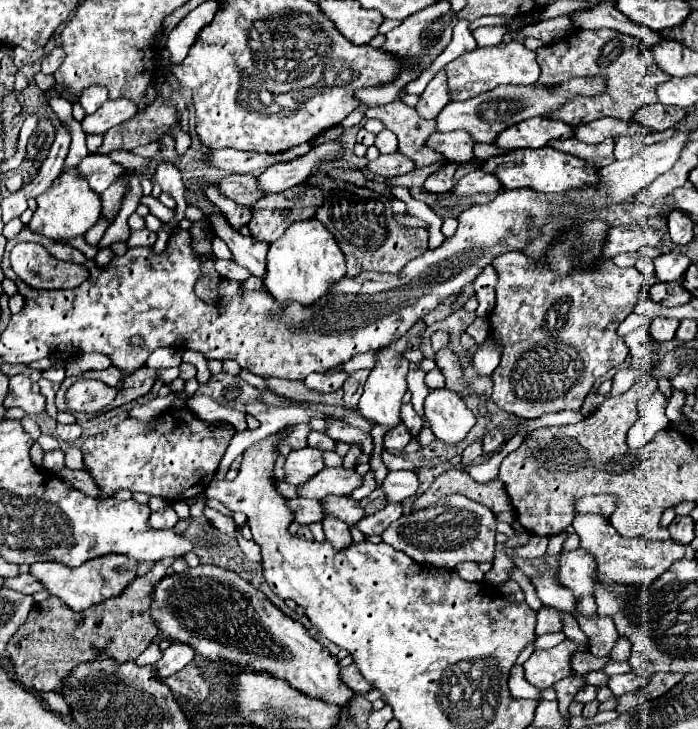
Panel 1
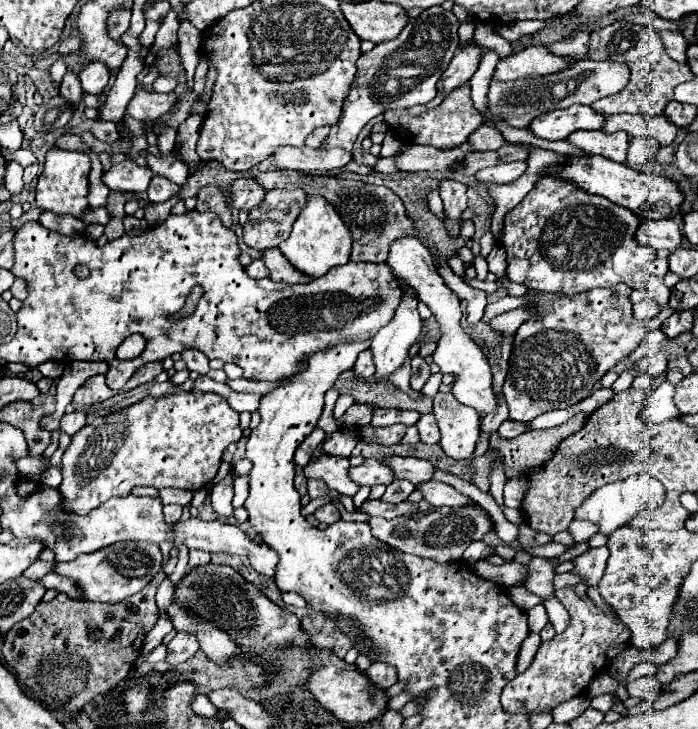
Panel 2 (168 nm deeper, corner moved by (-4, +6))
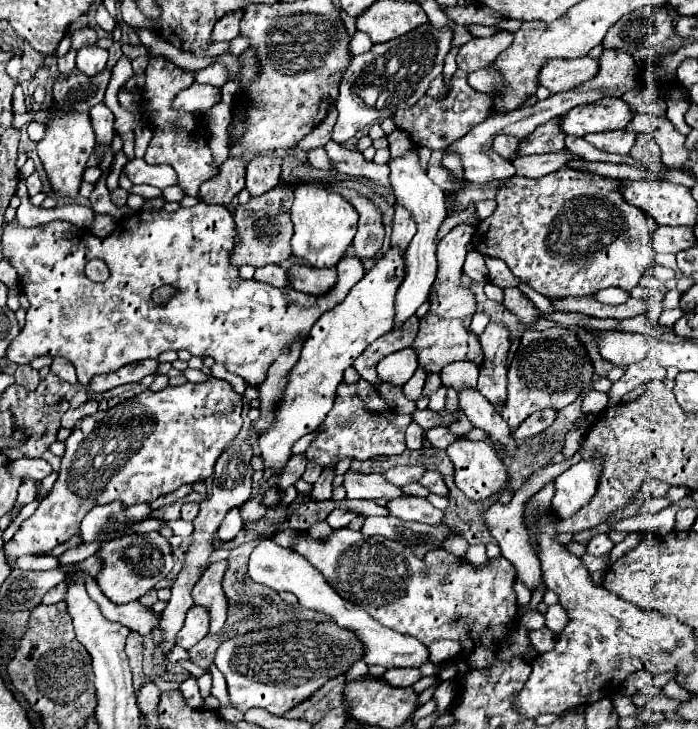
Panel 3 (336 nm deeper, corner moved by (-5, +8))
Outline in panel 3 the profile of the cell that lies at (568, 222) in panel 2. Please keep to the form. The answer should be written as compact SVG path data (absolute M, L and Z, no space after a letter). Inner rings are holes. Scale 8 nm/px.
M561 168L539 180L513 176L497 190L495 202L497 210L475 226L473 248L483 256L503 260L521 282L543 296L545 292L561 298L591 296L609 286L631 290L639 284L643 270L653 264L651 234L657 224L649 214L621 198L621 180L573 168Z

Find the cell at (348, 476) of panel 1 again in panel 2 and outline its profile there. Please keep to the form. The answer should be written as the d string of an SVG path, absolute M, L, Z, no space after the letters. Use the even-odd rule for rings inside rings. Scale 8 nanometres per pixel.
M366 460L360 466L350 466L348 476L358 484L358 486L376 486L376 484L390 484L392 478L392 470L386 468L384 464L380 464L378 460Z

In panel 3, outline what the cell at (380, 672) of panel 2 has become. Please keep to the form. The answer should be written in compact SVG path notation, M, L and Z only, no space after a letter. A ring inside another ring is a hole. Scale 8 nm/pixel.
M389 668L385 674L385 682L389 682L391 686L413 686L421 678L423 676L417 668ZM403 682L413 682L413 684L403 684Z

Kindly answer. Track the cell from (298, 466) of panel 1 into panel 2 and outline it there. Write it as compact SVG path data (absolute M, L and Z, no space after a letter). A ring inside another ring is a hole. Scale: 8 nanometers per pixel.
M312 456L310 462L304 466L304 476L308 480L324 480L330 488L338 490L344 496L354 496L358 484L348 478L348 458L342 456Z

